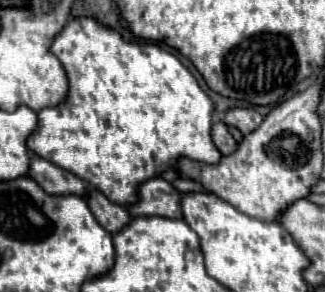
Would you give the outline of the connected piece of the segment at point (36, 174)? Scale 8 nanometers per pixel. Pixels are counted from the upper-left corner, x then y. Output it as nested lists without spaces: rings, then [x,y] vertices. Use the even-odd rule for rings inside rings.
[[[33,157],[29,177],[37,181],[49,195],[89,195],[89,185],[85,181],[41,157]]]

